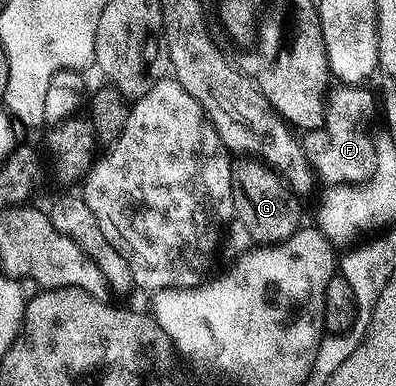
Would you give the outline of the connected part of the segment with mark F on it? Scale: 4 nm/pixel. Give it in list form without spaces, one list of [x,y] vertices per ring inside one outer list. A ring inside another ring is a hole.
[[[356,85],[331,88],[326,99],[325,125],[305,134],[304,148],[310,166],[321,180],[326,180],[327,186],[361,185],[374,173],[376,137],[370,134],[370,124],[374,113],[376,117],[376,97],[366,89]]]

